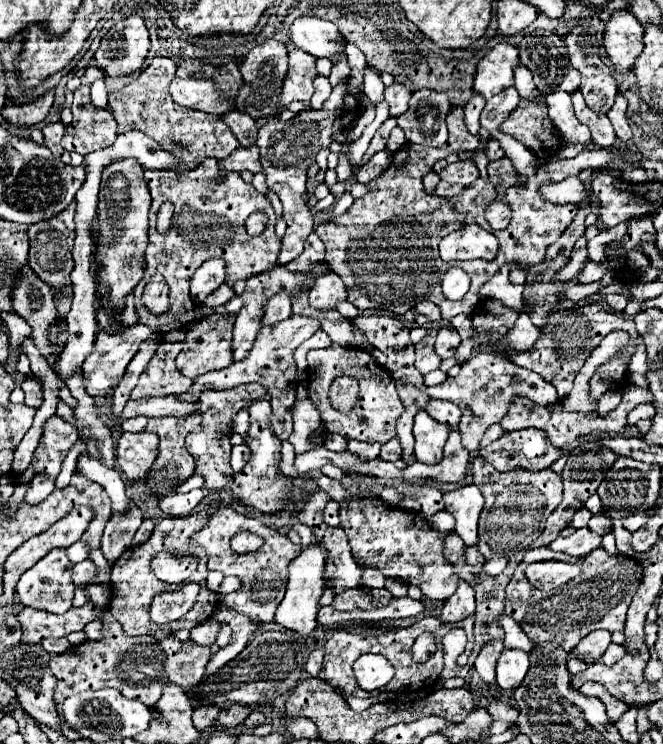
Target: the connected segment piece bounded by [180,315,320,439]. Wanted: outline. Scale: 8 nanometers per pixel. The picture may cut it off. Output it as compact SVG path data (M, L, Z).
M292 315L286 321L280 321L276 325L264 325L254 341L254 347L250 351L250 355L242 361L234 361L232 365L228 365L226 369L220 371L210 371L208 375L200 375L194 379L194 385L188 393L182 393L180 397L184 401L198 401L198 395L204 387L208 389L234 389L240 383L260 383L262 387L266 387L268 395L270 395L270 403L272 403L272 429L280 439L288 439L288 435L292 433L292 419L288 415L294 399L296 399L296 387L300 383L298 379L297 366L294 361L294 349L306 341L308 337L314 335L314 331L318 331L318 321L312 317L300 317L300 315Z

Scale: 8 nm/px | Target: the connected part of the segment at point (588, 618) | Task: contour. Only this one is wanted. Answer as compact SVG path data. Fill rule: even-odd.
M598 547L586 557L584 573L572 579L560 589L540 591L524 575L520 565L506 587L504 613L510 615L524 633L536 643L556 643L564 651L572 651L580 637L596 629L606 629L610 633L624 631L628 605L642 581L644 567L628 555L608 555L604 547ZM616 567L616 569L614 569Z

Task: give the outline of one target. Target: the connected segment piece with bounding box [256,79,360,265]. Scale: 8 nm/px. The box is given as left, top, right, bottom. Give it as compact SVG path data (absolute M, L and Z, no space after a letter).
M348 79L332 87L330 97L324 101L322 109L306 109L288 121L268 121L266 127L258 131L256 145L260 147L262 171L266 173L266 183L278 193L284 205L284 219L288 223L286 235L282 239L282 251L278 257L280 265L296 259L304 247L306 237L314 231L314 217L306 203L306 171L314 163L318 151L328 149L334 135L348 131L360 113L360 101L348 89Z

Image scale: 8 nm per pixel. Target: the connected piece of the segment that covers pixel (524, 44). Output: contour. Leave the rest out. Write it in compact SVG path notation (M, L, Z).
M550 31L542 33L542 35L524 35L520 45L518 45L518 51L520 51L520 63L532 71L538 91L548 95L548 93L554 93L558 89L568 91L568 93L578 89L580 73L570 65L566 47L558 35L554 35Z

